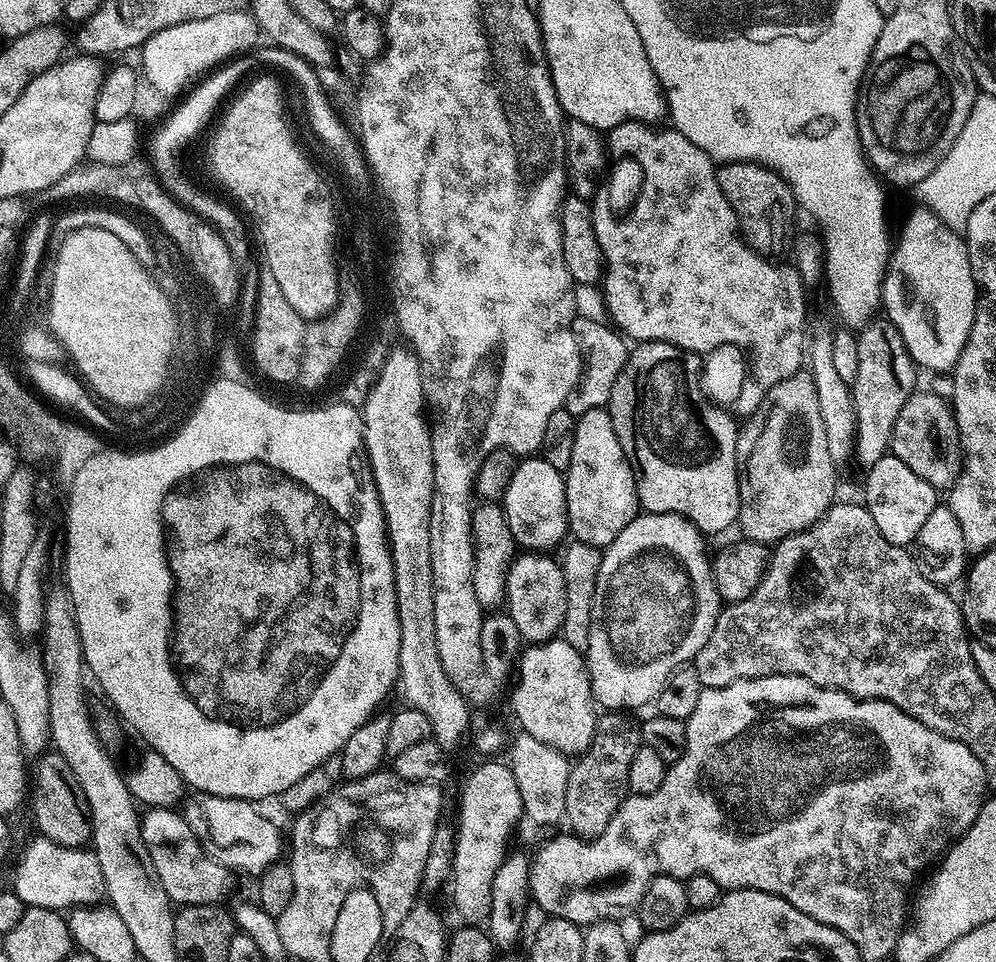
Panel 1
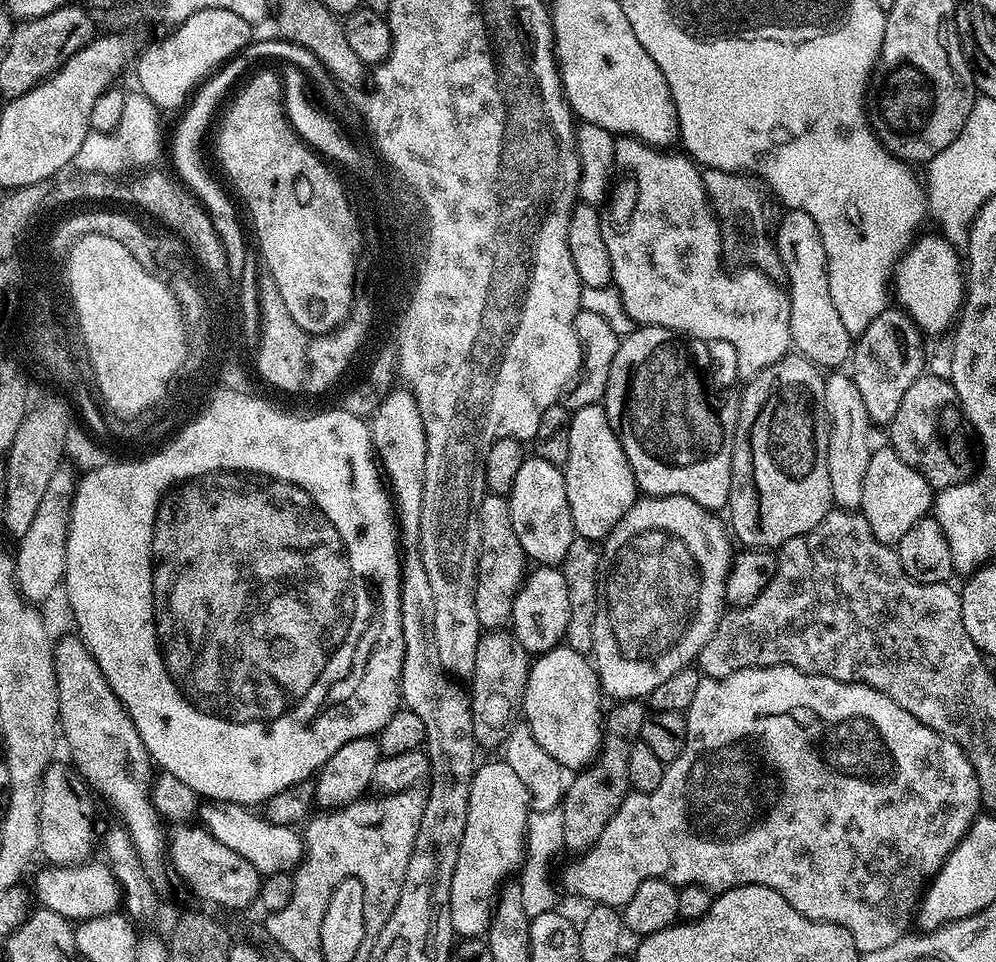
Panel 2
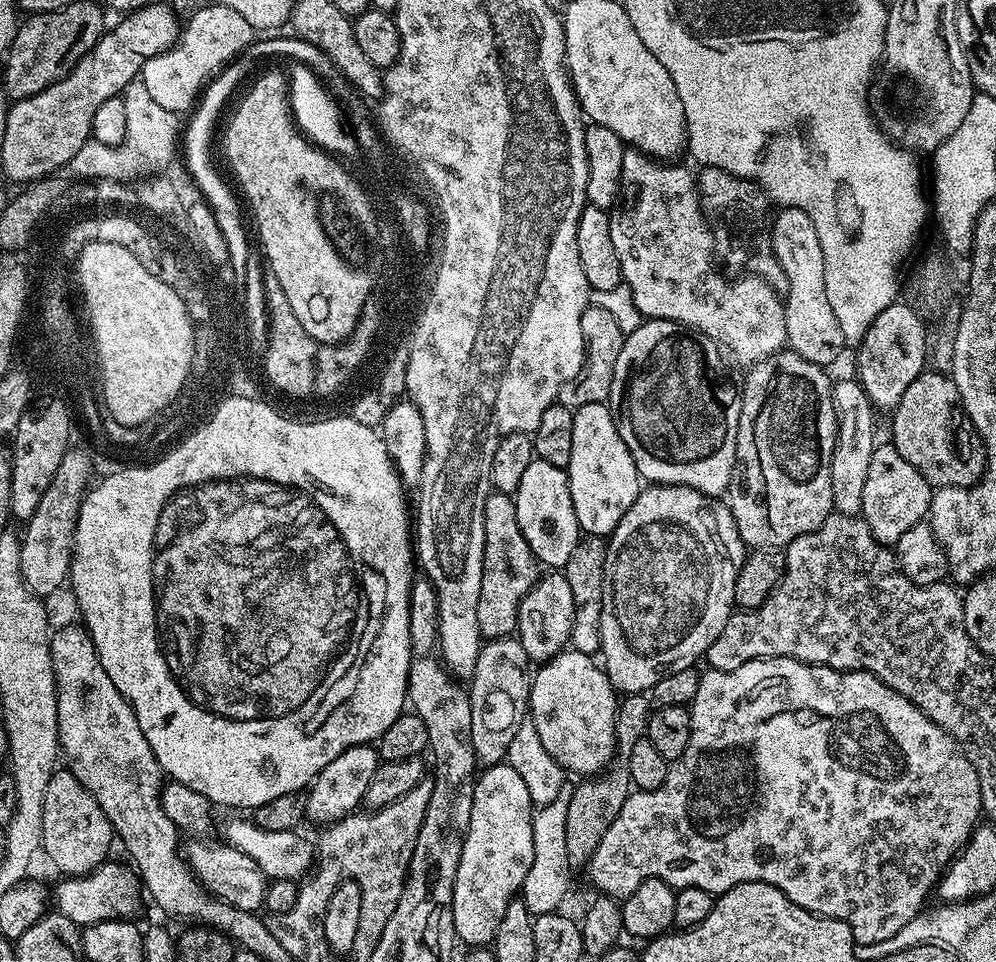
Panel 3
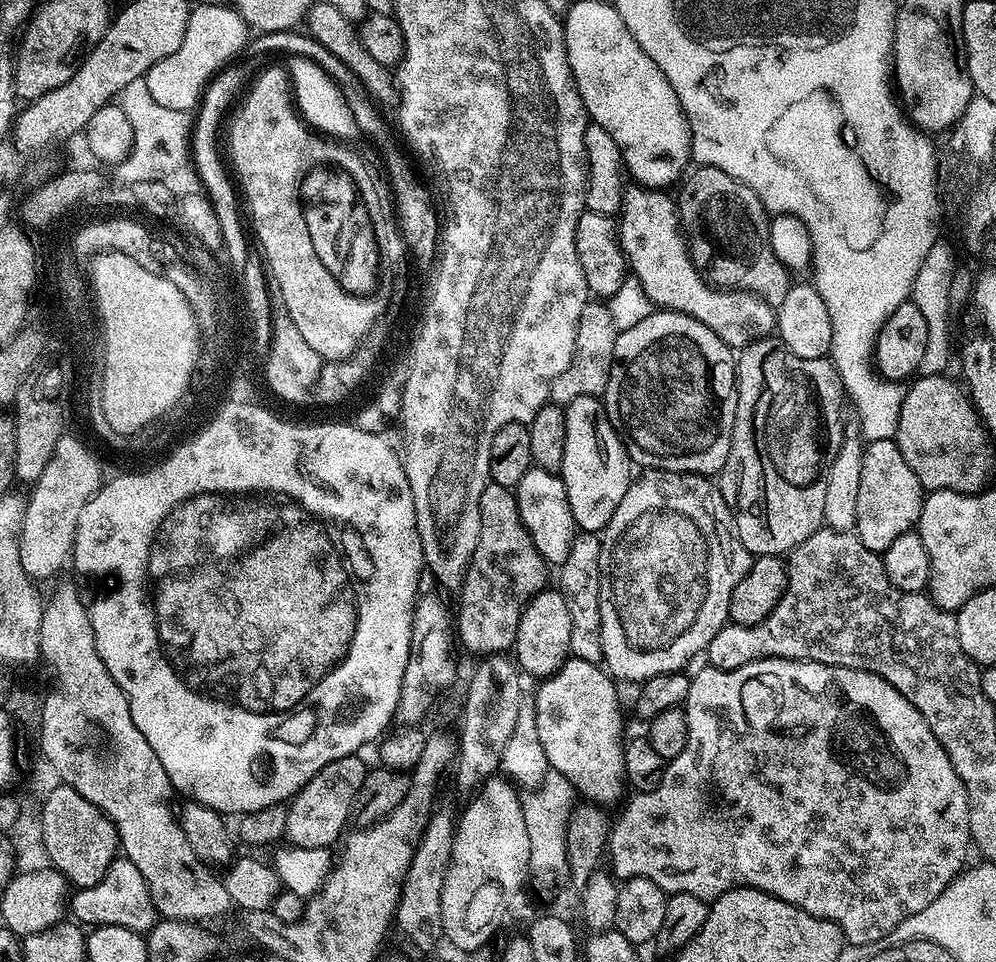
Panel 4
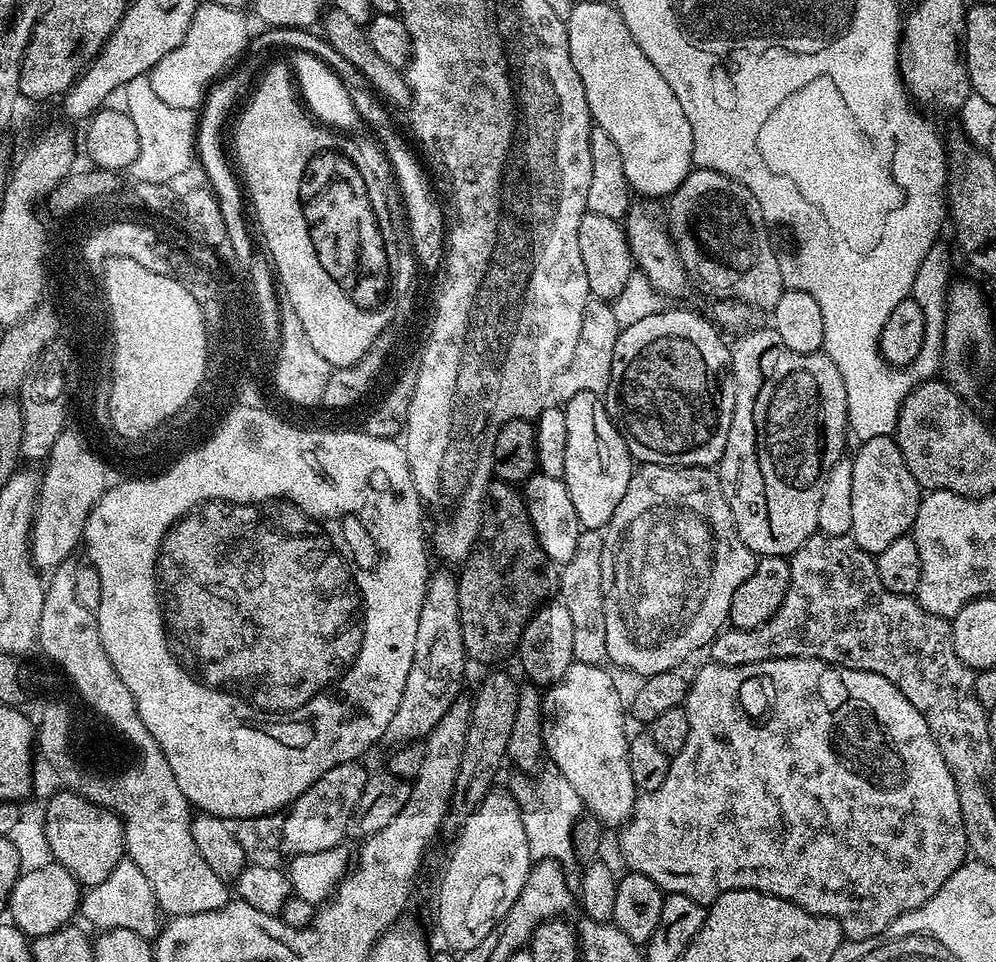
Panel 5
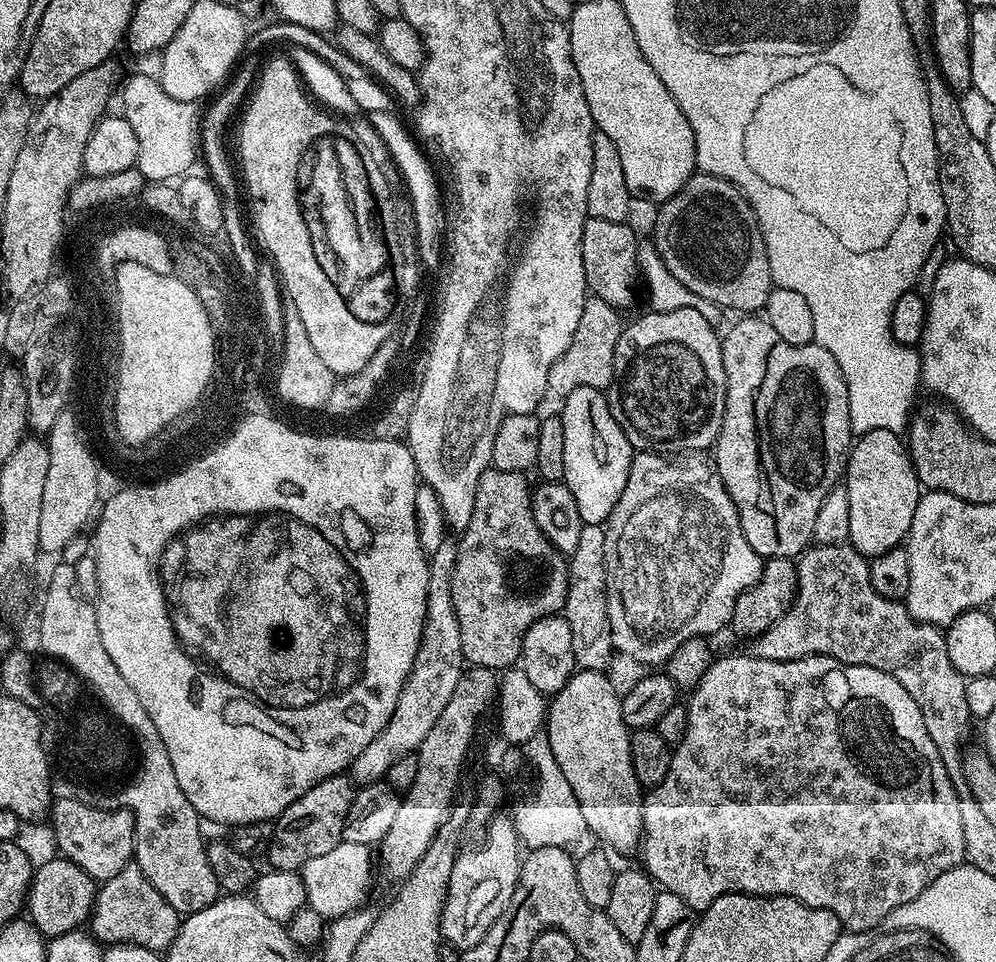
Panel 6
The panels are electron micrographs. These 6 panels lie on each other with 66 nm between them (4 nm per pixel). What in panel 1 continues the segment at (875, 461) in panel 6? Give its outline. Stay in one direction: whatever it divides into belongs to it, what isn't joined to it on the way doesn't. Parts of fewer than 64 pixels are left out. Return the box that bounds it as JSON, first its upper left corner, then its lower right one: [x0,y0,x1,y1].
[862,454,938,545]

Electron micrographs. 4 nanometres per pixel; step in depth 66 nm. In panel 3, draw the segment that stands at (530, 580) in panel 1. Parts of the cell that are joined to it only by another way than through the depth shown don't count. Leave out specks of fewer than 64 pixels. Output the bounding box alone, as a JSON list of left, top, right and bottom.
[515,570,574,662]

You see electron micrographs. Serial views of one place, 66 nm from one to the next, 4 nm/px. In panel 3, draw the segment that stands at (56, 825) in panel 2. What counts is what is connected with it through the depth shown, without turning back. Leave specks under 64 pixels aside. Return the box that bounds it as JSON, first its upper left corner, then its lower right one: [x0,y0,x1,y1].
[42,770,114,876]

